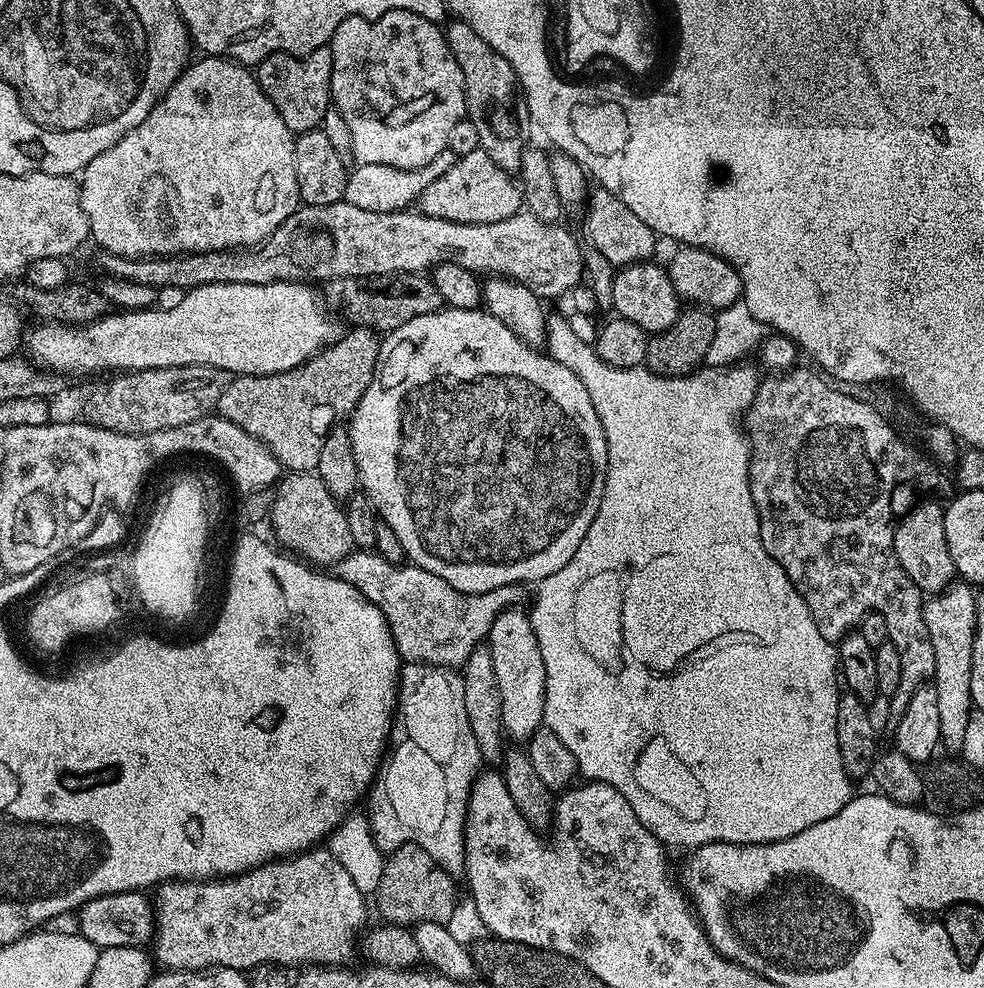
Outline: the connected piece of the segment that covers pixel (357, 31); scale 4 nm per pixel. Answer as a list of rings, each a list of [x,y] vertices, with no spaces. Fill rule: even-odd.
[[[406,10],[387,12],[385,16],[380,16],[374,21],[361,16],[351,16],[342,22],[342,26],[338,26],[338,30],[332,35],[330,47],[332,50],[332,104],[342,114],[342,118],[346,118],[346,127],[350,129],[352,159],[356,164],[417,168],[426,166],[426,162],[431,162],[434,158],[438,158],[438,154],[442,154],[442,150],[448,147],[450,130],[459,120],[465,119],[466,113],[464,111],[462,70],[458,66],[458,58],[454,58],[454,54],[450,50],[448,37],[441,25]]]

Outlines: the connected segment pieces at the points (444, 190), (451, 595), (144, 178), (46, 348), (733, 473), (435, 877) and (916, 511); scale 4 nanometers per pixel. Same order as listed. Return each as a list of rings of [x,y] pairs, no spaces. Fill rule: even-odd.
[[[483,148],[474,150],[470,154],[459,157],[442,178],[434,178],[430,186],[420,195],[418,201],[419,211],[425,212],[430,218],[446,218],[450,222],[462,222],[463,224],[477,224],[478,222],[502,222],[502,218],[510,218],[515,212],[521,211],[522,197],[521,186],[490,154],[486,154]]]
[[[353,550],[346,559],[335,565],[334,572],[340,579],[350,582],[350,586],[357,588],[371,604],[378,606],[378,610],[382,610],[401,661],[409,664],[433,664],[453,670],[463,669],[471,652],[487,641],[494,618],[498,618],[498,614],[507,608],[517,607],[525,590],[519,584],[507,584],[478,594],[459,592],[450,586],[450,582],[438,578],[438,574],[430,574],[430,570],[422,570],[411,562],[391,564],[375,550]]]
[[[205,55],[204,60],[193,59],[191,63],[181,72],[180,77],[170,86],[170,90],[146,114],[144,119],[144,132],[152,136],[160,136],[160,144],[164,144],[164,164],[132,164],[132,152],[116,152],[120,148],[120,141],[114,142],[110,150],[98,154],[85,166],[82,175],[79,177],[80,201],[82,210],[88,219],[88,231],[91,239],[101,244],[104,252],[113,252],[115,256],[183,256],[186,252],[209,252],[210,250],[226,250],[227,248],[251,248],[261,244],[290,214],[301,207],[302,201],[298,190],[298,174],[294,174],[294,146],[296,141],[294,133],[288,129],[286,122],[274,110],[270,98],[260,89],[255,75],[245,65],[237,64],[222,56]]]
[[[279,280],[269,284],[207,284],[206,286],[187,289],[181,295],[184,297],[177,304],[170,305],[169,308],[153,306],[143,310],[120,310],[115,313],[117,316],[115,314],[101,316],[100,319],[94,322],[82,325],[40,322],[35,325],[37,328],[32,333],[30,333],[31,331],[27,333],[26,348],[28,344],[28,352],[26,352],[26,356],[33,364],[57,374],[69,374],[68,372],[108,372],[104,374],[117,372],[123,374],[126,372],[141,372],[147,368],[173,368],[174,366],[214,366],[236,376],[269,376],[270,374],[278,374],[279,372],[290,370],[302,362],[306,362],[317,352],[327,348],[338,335],[335,322],[327,316],[329,313],[326,311],[325,305],[318,299],[317,293],[315,296],[306,285],[307,283],[295,280]]]
[[[554,314],[548,316],[546,352],[547,355],[555,357],[558,362],[562,362],[562,366],[566,366],[566,370],[578,374],[582,386],[586,386],[586,394],[590,394],[590,402],[594,402],[594,410],[598,410],[598,418],[602,422],[602,430],[606,434],[608,469],[606,470],[606,482],[604,483],[602,502],[598,506],[598,514],[594,514],[594,522],[590,522],[590,526],[586,530],[586,538],[582,538],[582,542],[578,542],[578,550],[574,550],[574,558],[570,558],[570,562],[566,562],[566,566],[562,566],[562,570],[554,570],[554,574],[550,574],[535,585],[536,605],[530,608],[530,615],[534,626],[534,634],[538,638],[538,646],[542,650],[542,662],[546,668],[543,727],[554,730],[554,734],[558,734],[558,739],[565,744],[566,750],[570,750],[570,754],[574,754],[579,775],[585,781],[609,784],[617,788],[622,794],[622,798],[626,798],[626,802],[630,802],[634,814],[638,814],[642,826],[646,826],[646,830],[650,830],[650,834],[654,834],[665,846],[672,847],[673,844],[676,848],[684,848],[683,850],[695,850],[701,848],[703,844],[713,844],[714,842],[769,844],[770,842],[778,842],[782,838],[790,838],[818,822],[826,822],[826,818],[838,814],[838,810],[842,810],[842,806],[849,804],[854,795],[854,789],[852,789],[854,780],[848,776],[843,768],[838,737],[835,733],[838,704],[842,695],[842,688],[838,683],[838,648],[833,641],[822,638],[822,634],[818,634],[818,626],[814,622],[806,602],[790,582],[786,570],[782,570],[782,566],[778,566],[778,562],[774,562],[774,558],[770,558],[770,554],[766,554],[766,550],[762,546],[760,523],[758,522],[758,514],[754,506],[754,498],[750,494],[750,482],[748,481],[750,449],[746,433],[741,421],[738,419],[747,412],[750,405],[752,405],[752,397],[756,394],[758,379],[756,380],[755,370],[748,365],[748,362],[739,362],[714,366],[713,368],[701,366],[691,376],[655,376],[647,366],[639,368],[610,366],[606,362],[602,362],[602,358],[598,358],[595,347],[589,341],[587,344],[568,325],[566,317],[554,316]]]
[[[403,842],[387,853],[382,882],[374,893],[374,908],[380,911],[380,920],[389,924],[415,926],[422,922],[448,924],[454,917],[458,901],[453,873],[440,868],[420,844]]]
[[[932,502],[917,503],[897,523],[894,534],[894,554],[902,570],[910,574],[910,578],[919,586],[921,593],[935,594],[943,592],[949,584],[953,583],[957,579],[957,574],[954,558],[950,558],[950,546],[946,546],[945,505],[928,503]]]

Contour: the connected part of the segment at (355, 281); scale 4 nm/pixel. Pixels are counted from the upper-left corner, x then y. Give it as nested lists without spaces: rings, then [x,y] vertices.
[[[398,272],[394,276],[340,276],[323,285],[322,300],[329,309],[337,308],[358,328],[371,328],[377,334],[387,334],[398,326],[422,314],[438,312],[445,307],[442,294],[438,294],[432,280],[419,272]]]

